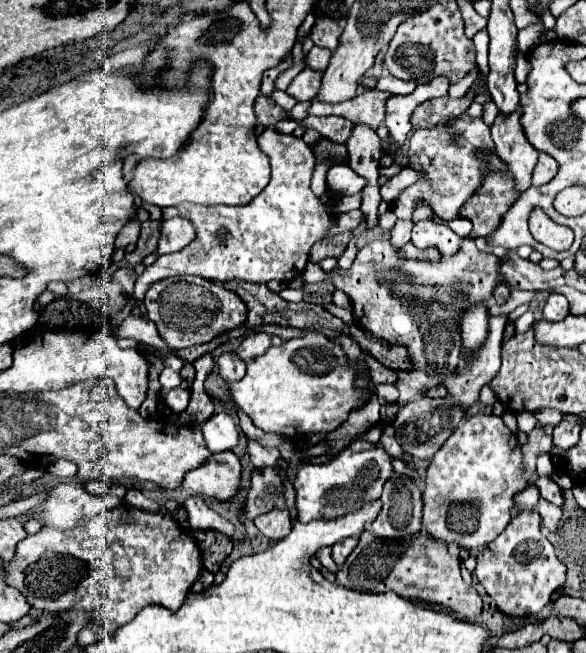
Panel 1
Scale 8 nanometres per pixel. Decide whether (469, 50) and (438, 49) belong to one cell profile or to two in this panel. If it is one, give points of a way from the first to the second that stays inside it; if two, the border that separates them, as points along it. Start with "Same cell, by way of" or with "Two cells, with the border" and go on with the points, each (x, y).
Same cell, by way of (467, 44)

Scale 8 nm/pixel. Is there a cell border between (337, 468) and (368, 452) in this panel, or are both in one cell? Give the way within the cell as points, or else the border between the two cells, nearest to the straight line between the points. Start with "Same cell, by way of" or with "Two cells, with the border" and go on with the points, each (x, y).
Same cell, by way of (353, 462)

